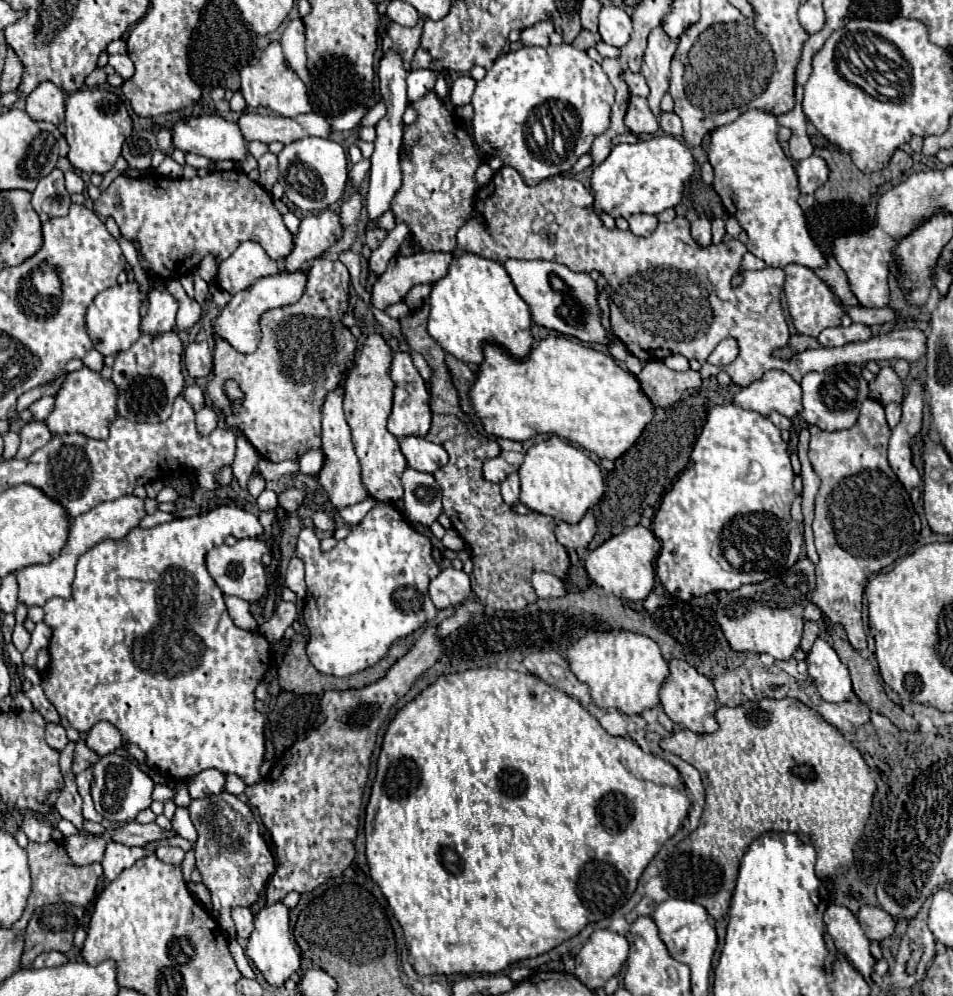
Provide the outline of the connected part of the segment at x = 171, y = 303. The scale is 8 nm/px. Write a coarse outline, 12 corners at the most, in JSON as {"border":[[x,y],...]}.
{"border":[[152,289],[142,331],[172,331],[178,299]]}

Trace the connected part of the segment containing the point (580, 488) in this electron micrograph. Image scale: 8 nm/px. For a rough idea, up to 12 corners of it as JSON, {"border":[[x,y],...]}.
{"border":[[556,435],[532,445],[520,501],[578,523],[604,479],[584,451]]}

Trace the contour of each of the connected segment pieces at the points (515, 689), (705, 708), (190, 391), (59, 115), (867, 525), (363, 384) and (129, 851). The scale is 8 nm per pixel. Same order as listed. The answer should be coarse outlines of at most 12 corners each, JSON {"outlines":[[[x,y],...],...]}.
{"outlines":[[[438,677],[366,857],[418,975],[626,905],[682,777],[576,699]],[[670,659],[664,713],[694,733],[714,733],[712,679]],[[196,385],[184,389],[184,399],[198,411],[204,405],[204,391]],[[44,81],[26,97],[34,121],[64,123],[64,91]],[[810,427],[818,605],[866,649],[868,577],[922,528],[890,427]],[[368,335],[344,385],[362,481],[402,499],[406,459],[386,429],[392,349]],[[110,843],[102,861],[106,879],[114,879],[136,859],[156,849]]]}

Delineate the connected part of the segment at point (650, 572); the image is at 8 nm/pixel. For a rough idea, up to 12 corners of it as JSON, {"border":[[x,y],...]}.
{"border":[[642,525],[588,551],[604,591],[644,601],[660,541]]}

